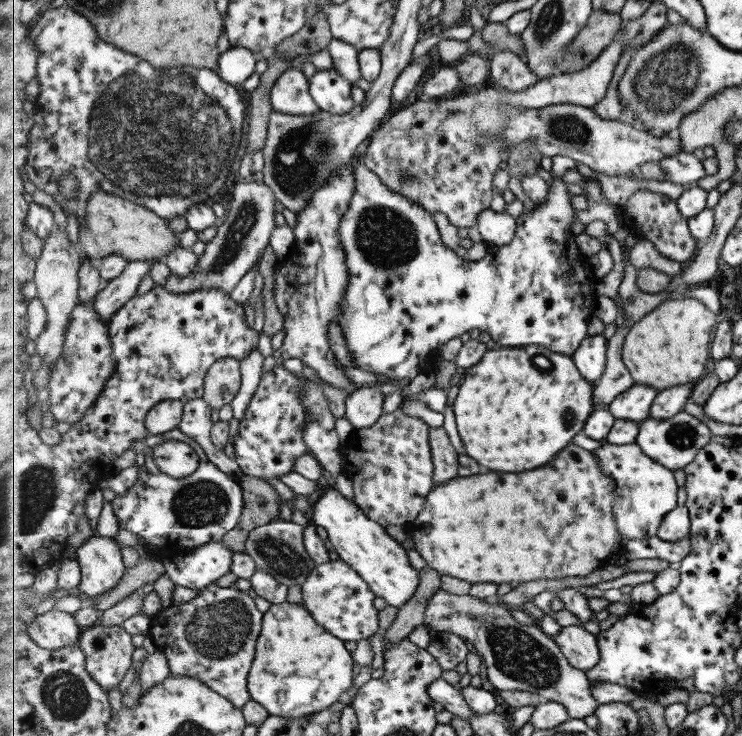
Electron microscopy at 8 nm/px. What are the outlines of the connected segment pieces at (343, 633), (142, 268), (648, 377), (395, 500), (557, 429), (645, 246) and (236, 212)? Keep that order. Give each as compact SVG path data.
M343 559L318 564L301 590L307 610L319 624L341 640L358 643L380 632L380 611L373 604L375 593L369 583Z
M165 258L155 260L130 261L127 270L113 280L107 282L107 286L96 296L95 312L101 316L103 322L110 322L117 311L121 310L125 303L129 302L137 293L139 283L149 274L151 263L165 262Z
M694 298L671 299L637 322L629 331L622 350L624 363L637 384L665 391L667 388L701 380L709 362L711 332L717 326L717 315Z
M395 410L392 414L384 414L370 428L354 429L342 447L346 450L342 454L342 473L352 481L354 500L371 520L386 528L419 518L427 497L435 488L434 452L431 451L429 424L425 420L409 416L403 410Z
M498 345L487 351L487 354L475 364L475 366L466 369L464 382L459 386L459 394L454 400L453 413L455 421L459 424L459 432L461 432L461 438L467 446L467 454L475 460L479 460L479 464L491 468L491 470L497 470L497 472L525 472L525 470L533 470L533 468L539 468L539 466L545 466L547 462L554 460L560 452L566 447L569 447L575 436L578 436L586 428L587 420L598 408L609 408L607 406L597 406L593 403L593 389L595 389L595 382L589 382L583 378L582 373L575 364L574 356L567 354L557 354L549 348L545 348L540 345L529 347L503 347Z
M643 239L636 243L630 249L629 258L637 270L653 267L669 275L676 275L685 268L685 265L679 261L663 256L649 239Z
M264 181L237 182L232 195L231 207L226 212L224 220L219 223L216 237L205 244L206 248L199 256L197 269L185 277L171 273L165 284L169 291L181 294L217 288L230 295L241 282L241 278L259 264L263 251L270 245L271 235L277 228L275 226L277 198Z

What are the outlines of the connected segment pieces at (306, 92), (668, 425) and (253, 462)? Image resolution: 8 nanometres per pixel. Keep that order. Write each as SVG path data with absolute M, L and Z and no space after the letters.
M302 68L287 69L273 86L273 110L292 115L319 114L322 110L311 95L310 87L310 78Z
M687 412L675 415L673 419L656 420L646 419L640 424L640 434L637 444L646 452L653 461L669 468L670 470L684 470L694 463L699 450L706 447L713 435L705 422L695 418Z
M284 365L275 366L275 370L263 373L257 393L247 410L245 418L240 421L240 430L233 438L235 460L242 469L244 475L262 479L281 478L285 474L294 472L293 466L299 456L309 454L309 446L303 441L302 428L306 420L306 409L301 405L300 394L307 389L305 382L287 370Z

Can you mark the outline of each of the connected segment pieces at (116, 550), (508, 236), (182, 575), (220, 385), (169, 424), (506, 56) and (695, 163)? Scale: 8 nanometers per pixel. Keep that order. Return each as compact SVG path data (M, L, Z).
M93 534L76 550L82 570L81 592L89 597L103 596L123 580L128 568L123 564L121 547L111 538Z
M487 208L479 214L476 224L483 241L498 247L509 244L514 238L517 229L517 218L511 216L506 210L495 212Z
M209 542L195 548L191 552L186 552L181 557L167 558L162 565L166 569L165 574L176 585L202 590L217 582L219 578L223 578L223 576L232 572L231 566L234 564L234 553L226 542Z
M222 358L206 376L204 401L212 409L220 409L234 403L242 388L242 361L237 358Z
M165 400L157 404L147 416L146 430L150 435L160 437L175 431L182 424L186 408L181 400Z
M498 50L492 56L490 82L510 91L521 91L541 81L522 56L512 50Z
M685 150L675 154L675 156L663 158L661 167L667 173L667 180L684 186L692 186L697 180L707 176L703 162L699 161L699 158L693 153L688 153Z

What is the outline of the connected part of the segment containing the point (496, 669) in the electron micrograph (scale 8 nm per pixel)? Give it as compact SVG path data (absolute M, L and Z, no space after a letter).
M439 589L429 599L425 622L431 630L459 634L461 638L468 640L468 642L474 645L474 648L484 660L489 682L499 691L518 690L537 693L546 702L555 701L566 705L573 719L583 719L585 716L593 716L599 705L601 705L591 695L591 686L589 686L590 677L585 671L575 668L569 662L569 659L567 659L554 638L545 634L538 625L527 626L519 624L513 618L510 609L497 604L494 599L486 600L474 597L471 594L461 596L445 591L445 589Z

